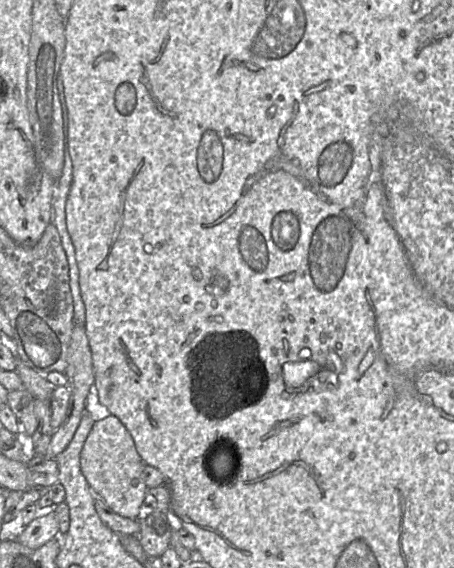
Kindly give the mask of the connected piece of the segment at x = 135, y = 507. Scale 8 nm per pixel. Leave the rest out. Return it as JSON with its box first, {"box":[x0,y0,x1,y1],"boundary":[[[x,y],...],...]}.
{"box":[80,414,148,520],"boundary":[[[110,414],[94,422],[81,451],[80,465],[95,497],[102,498],[119,515],[140,520],[148,489],[143,479],[145,463],[136,450],[131,434],[116,416]]]}

